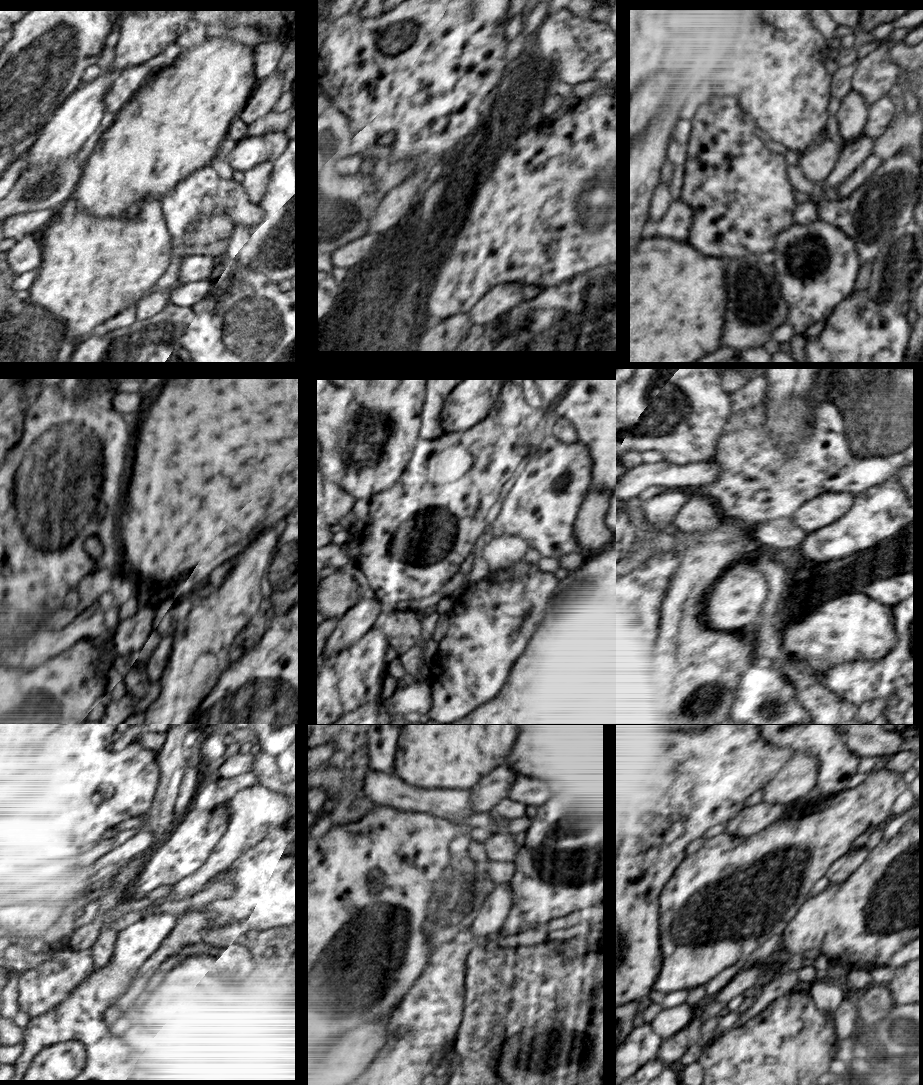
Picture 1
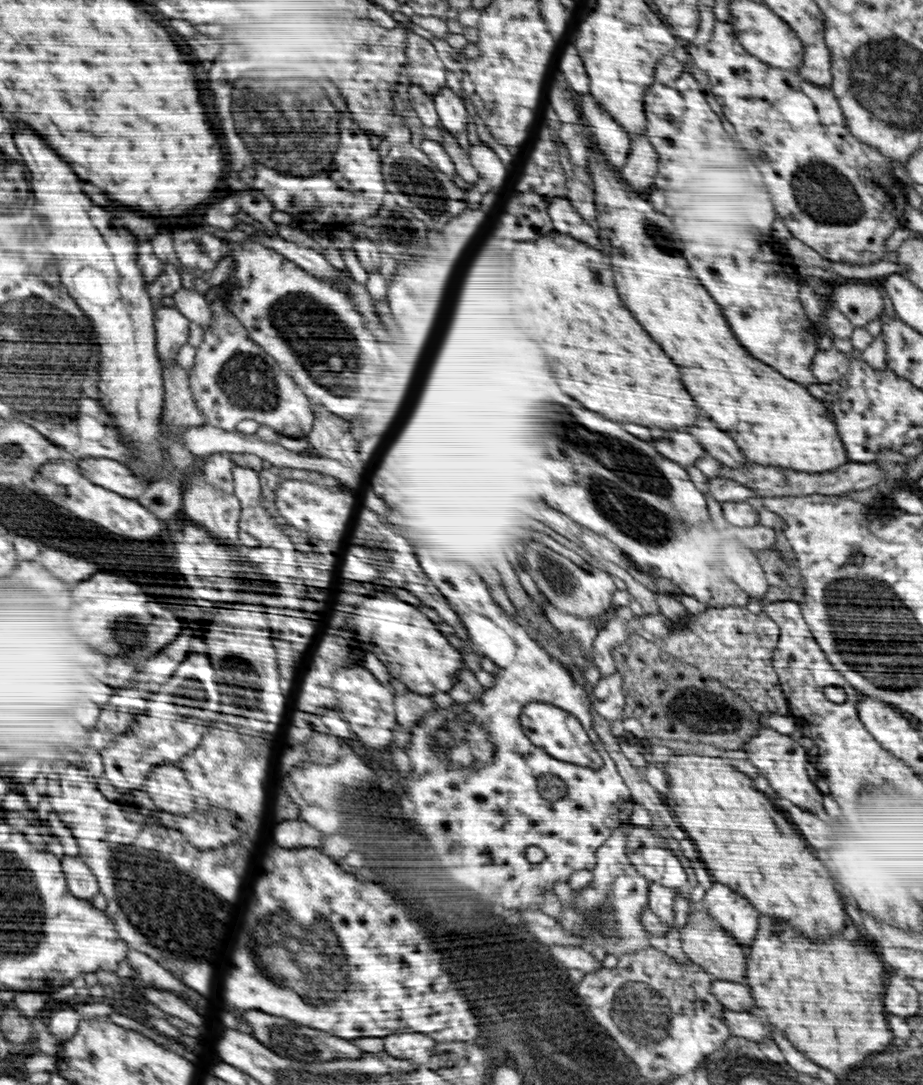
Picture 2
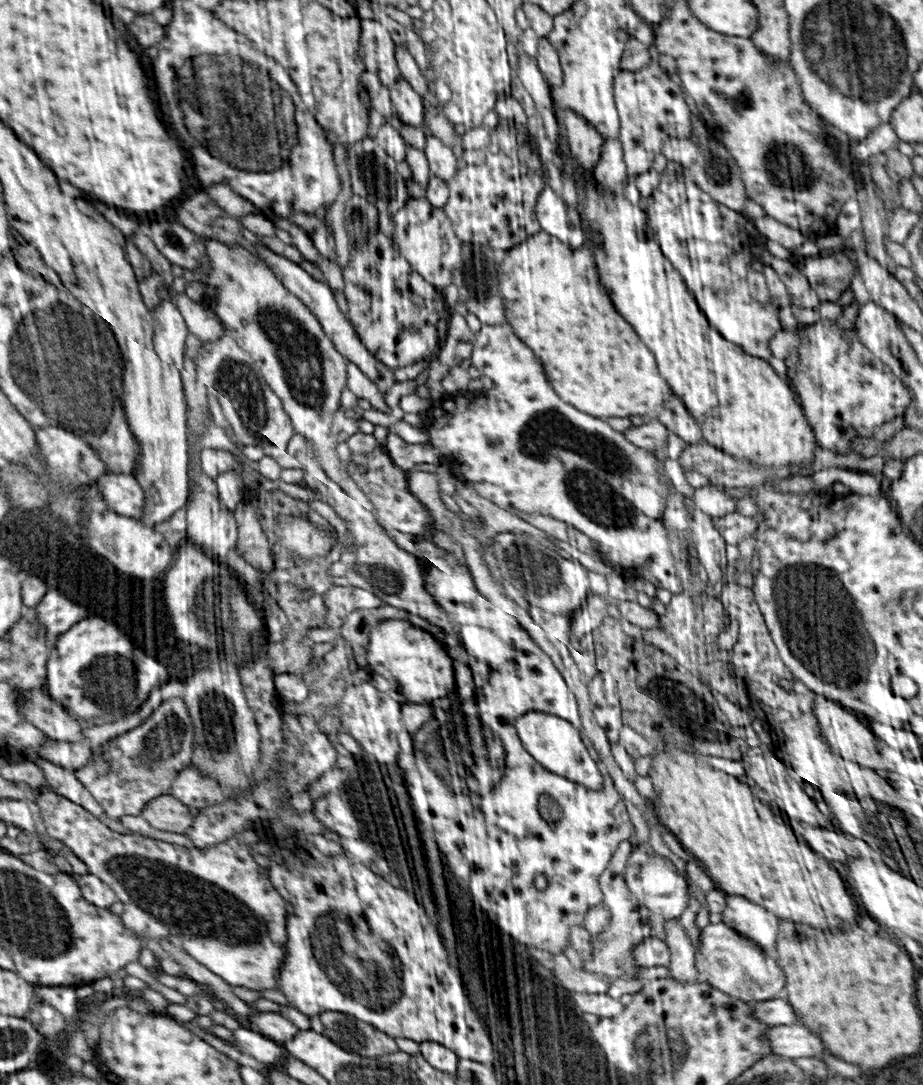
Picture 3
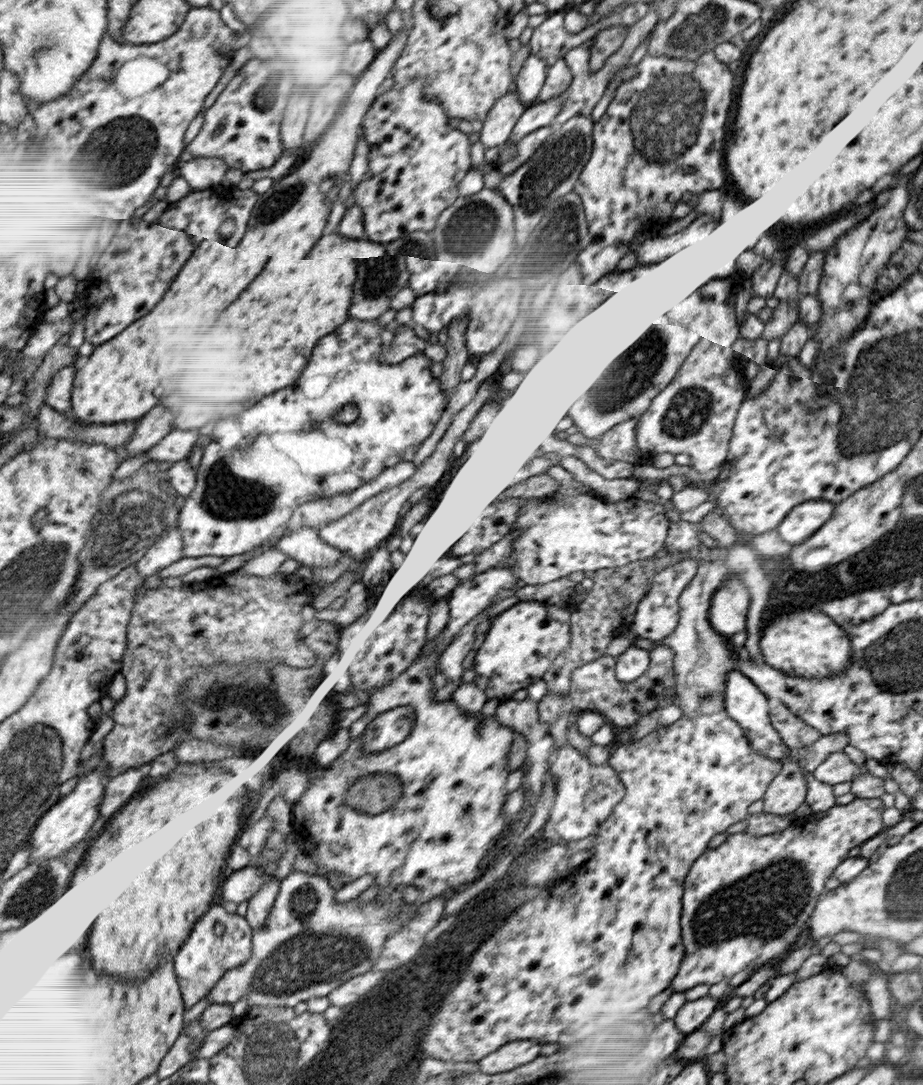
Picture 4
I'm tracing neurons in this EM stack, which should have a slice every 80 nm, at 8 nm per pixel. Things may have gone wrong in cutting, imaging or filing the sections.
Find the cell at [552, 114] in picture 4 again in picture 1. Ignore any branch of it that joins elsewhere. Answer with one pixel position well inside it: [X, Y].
[854, 152]

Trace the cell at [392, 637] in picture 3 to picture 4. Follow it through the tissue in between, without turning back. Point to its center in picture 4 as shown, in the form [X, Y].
[521, 642]

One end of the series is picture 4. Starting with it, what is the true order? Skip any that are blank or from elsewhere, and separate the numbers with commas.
4, 1, 2, 3

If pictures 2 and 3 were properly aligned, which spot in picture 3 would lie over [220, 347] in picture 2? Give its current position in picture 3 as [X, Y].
[211, 350]

